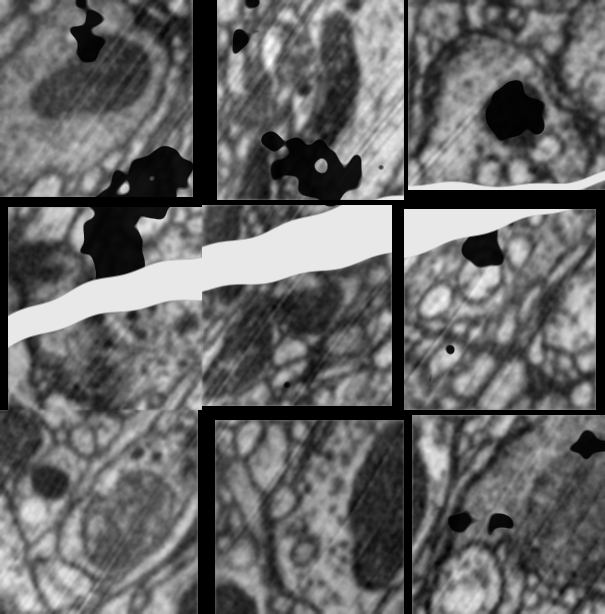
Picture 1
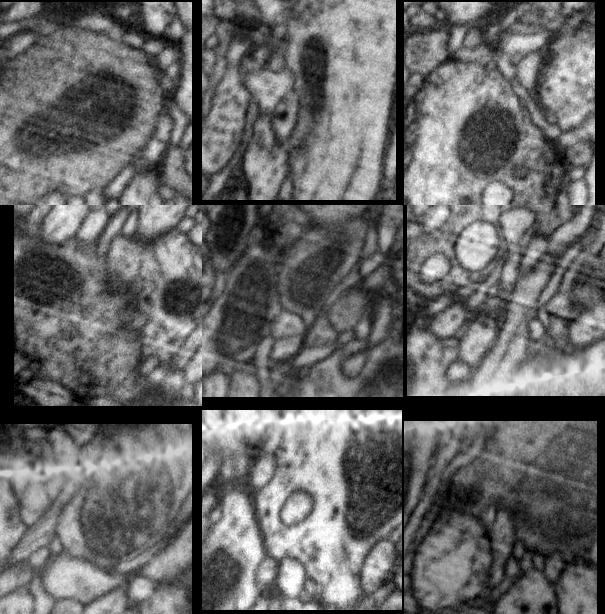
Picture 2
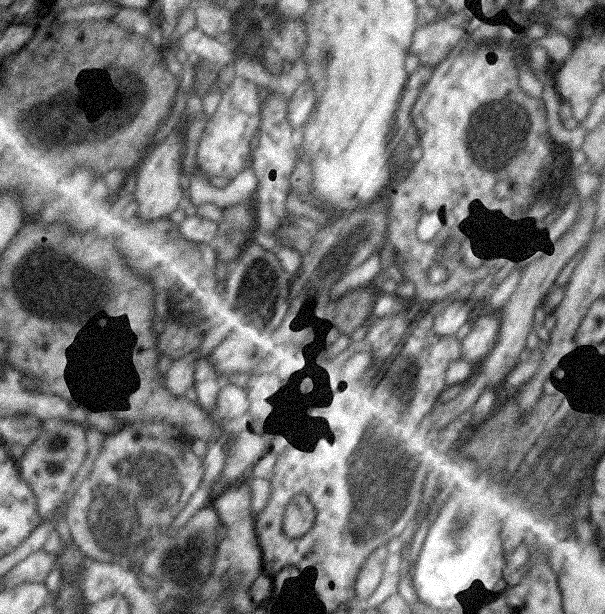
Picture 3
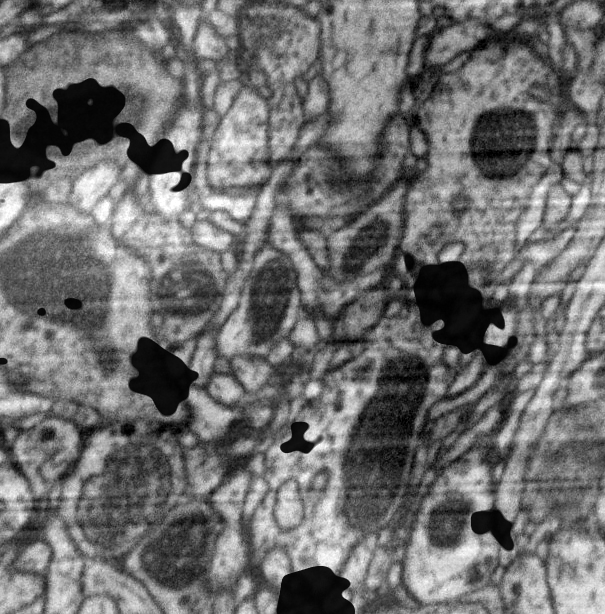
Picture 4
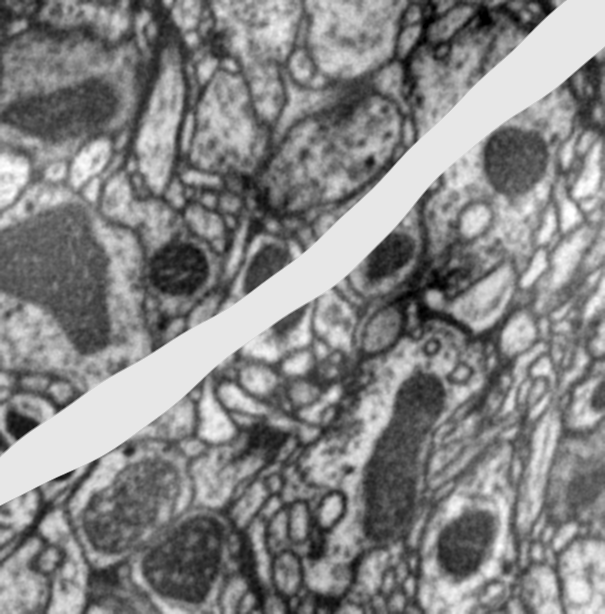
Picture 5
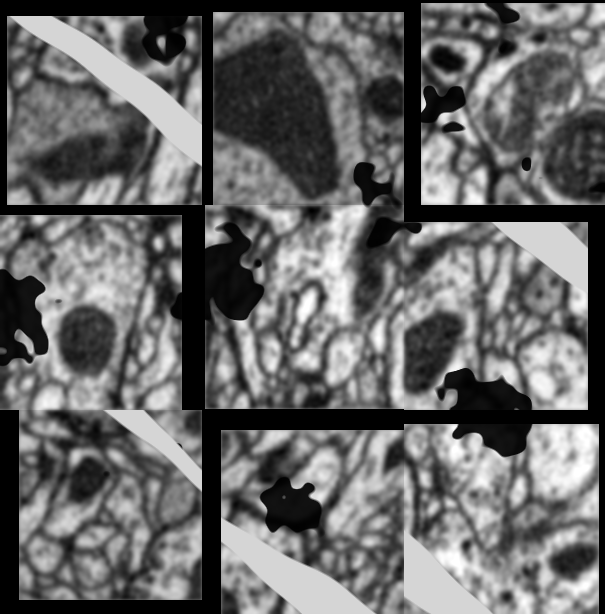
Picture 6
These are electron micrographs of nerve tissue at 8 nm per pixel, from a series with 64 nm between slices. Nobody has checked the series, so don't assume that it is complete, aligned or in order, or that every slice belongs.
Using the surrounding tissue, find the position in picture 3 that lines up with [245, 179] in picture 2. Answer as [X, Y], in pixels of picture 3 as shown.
[255, 176]

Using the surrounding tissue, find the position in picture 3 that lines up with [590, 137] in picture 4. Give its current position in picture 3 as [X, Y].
[581, 130]

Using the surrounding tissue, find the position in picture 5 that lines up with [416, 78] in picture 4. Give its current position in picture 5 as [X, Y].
[407, 67]

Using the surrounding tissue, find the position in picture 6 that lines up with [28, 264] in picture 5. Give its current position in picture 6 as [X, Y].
[244, 100]

